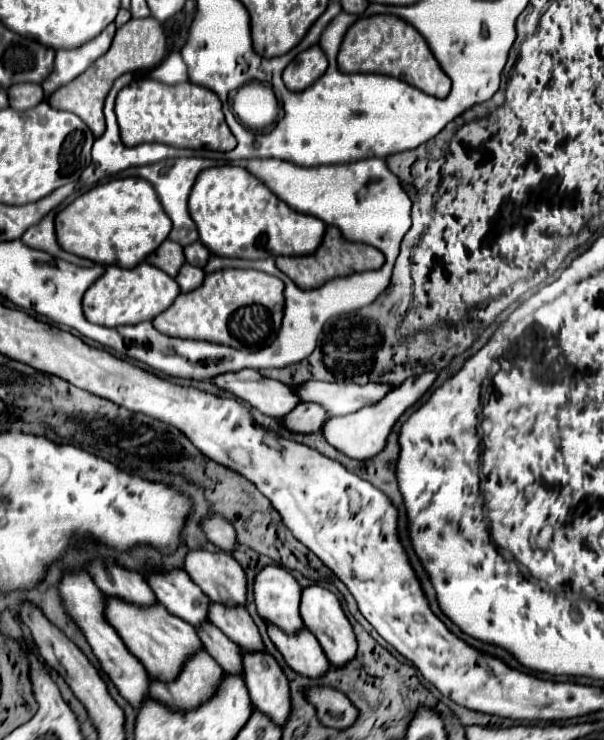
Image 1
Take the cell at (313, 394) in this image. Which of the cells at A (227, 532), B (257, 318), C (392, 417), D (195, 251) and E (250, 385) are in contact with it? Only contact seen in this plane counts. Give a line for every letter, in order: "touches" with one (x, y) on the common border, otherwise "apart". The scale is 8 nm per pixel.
A: apart
B: apart
C: touches (366, 407)
D: apart
E: touches (299, 394)

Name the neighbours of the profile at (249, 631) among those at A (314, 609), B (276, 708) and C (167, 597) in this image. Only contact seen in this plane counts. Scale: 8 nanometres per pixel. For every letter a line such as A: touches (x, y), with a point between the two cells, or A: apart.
A: apart
B: touches (254, 652)
C: touches (208, 612)

